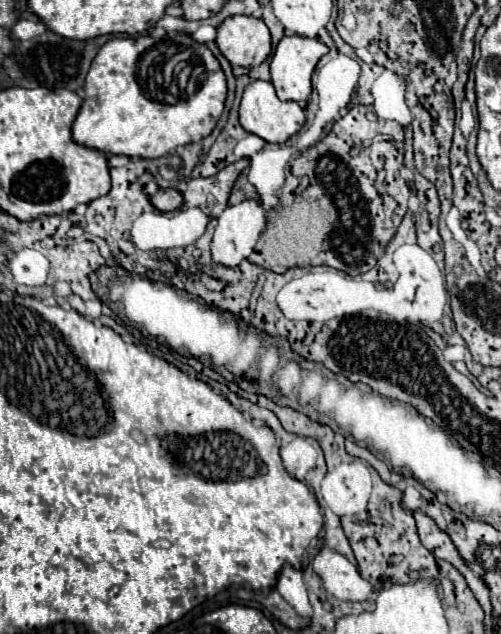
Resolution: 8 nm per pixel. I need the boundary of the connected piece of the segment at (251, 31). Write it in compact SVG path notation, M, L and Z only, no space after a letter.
M229 16L217 28L219 52L233 64L253 68L271 54L271 36L263 20L251 16Z

